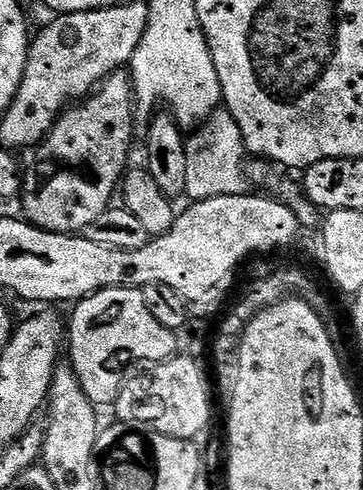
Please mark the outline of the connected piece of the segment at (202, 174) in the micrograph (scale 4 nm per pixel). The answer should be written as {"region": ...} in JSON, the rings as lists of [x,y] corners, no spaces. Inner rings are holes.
{"region":[[[222,107],[214,111],[198,129],[188,134],[185,142],[187,155],[187,187],[184,196],[190,202],[215,199],[223,195],[239,195],[247,189],[247,150],[239,131],[239,123]]]}

